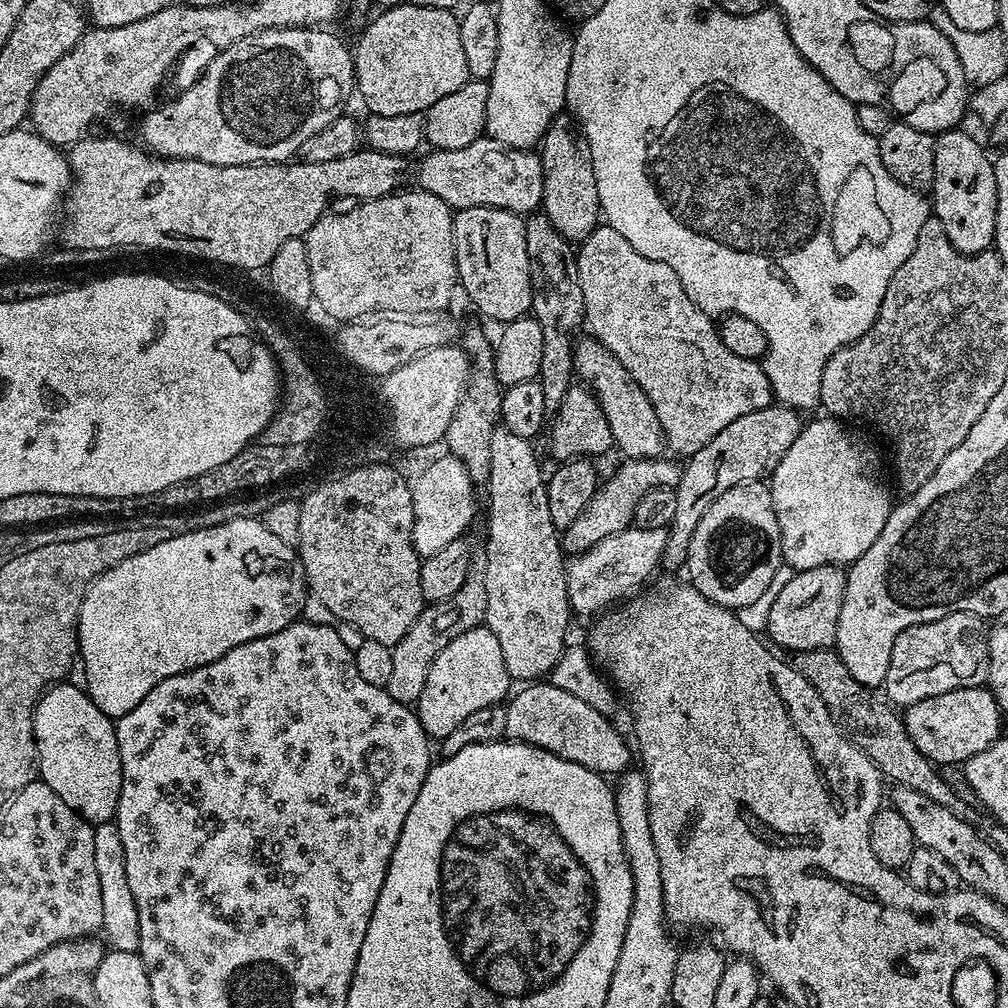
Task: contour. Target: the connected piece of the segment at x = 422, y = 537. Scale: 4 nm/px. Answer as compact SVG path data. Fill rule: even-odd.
M443 455L438 457L412 484L414 502L412 541L414 550L421 554L437 552L442 550L442 546L450 546L450 542L461 539L476 514L477 489L466 466L462 466L457 456Z

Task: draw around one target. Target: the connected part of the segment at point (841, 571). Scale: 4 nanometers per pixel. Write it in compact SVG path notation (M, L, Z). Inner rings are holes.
M827 564L814 566L814 570L805 572L793 571L791 575L787 577L786 586L779 591L778 598L771 607L766 629L767 639L777 649L785 648L788 654L832 648L836 642L838 614L842 614L842 598L846 586L845 569L839 564Z

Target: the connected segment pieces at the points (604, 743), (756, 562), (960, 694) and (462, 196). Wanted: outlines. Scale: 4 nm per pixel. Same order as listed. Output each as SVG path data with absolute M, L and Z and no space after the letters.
M532 682L521 688L524 689L506 704L504 736L507 739L541 748L571 764L586 766L588 772L597 774L619 774L631 765L628 763L634 760L634 752L629 741L628 744L624 741L623 734L595 708L595 703L574 698L549 682Z
M763 479L746 481L722 493L702 515L698 530L694 530L694 538L690 538L687 579L711 604L721 604L724 608L733 610L749 606L769 589L770 582L781 568L782 546L778 518L774 514L771 487Z
M984 686L959 688L950 690L946 694L934 694L934 698L922 698L922 702L914 702L903 709L902 719L910 734L910 742L914 742L914 746L918 746L918 750L922 750L924 757L937 766L943 766L943 764L963 765L970 758L982 754L982 750L986 750L1002 736L1000 707L996 704L992 693Z
M481 138L462 146L462 150L429 151L429 156L416 168L416 180L421 189L434 198L442 198L453 210L490 206L517 214L532 214L543 205L544 175L542 162L535 151L508 148L497 140Z

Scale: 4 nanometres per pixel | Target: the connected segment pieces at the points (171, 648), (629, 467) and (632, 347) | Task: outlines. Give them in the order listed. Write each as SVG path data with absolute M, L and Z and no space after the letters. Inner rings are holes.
M258 518L251 520L231 520L222 522L218 526L210 526L206 530L194 530L193 532L182 532L169 535L168 539L150 546L150 550L142 550L106 570L97 580L93 580L88 585L88 593L84 596L84 601L80 607L80 630L78 633L78 656L84 660L84 680L88 696L102 710L102 714L113 718L119 718L130 714L158 682L170 678L174 674L182 674L194 670L198 666L206 666L222 654L234 650L234 646L242 646L242 642L250 642L254 638L262 638L266 634L274 634L286 626L296 623L301 619L304 611L304 602L309 599L310 593L304 578L304 568L300 565L300 557L297 549L291 544L282 542Z
M661 454L649 460L625 459L624 465L609 478L597 487L589 504L582 510L570 526L562 529L562 547L565 553L579 554L586 552L597 546L598 542L604 538L609 538L612 534L618 534L624 528L629 527L634 510L642 498L655 488L676 489L679 486L681 465L675 464L672 460L667 460L667 455Z
M597 226L579 245L576 265L582 286L586 328L592 331L589 333L594 339L602 342L602 346L606 346L606 350L610 350L610 354L614 354L614 358L618 358L618 362L622 362L622 366L626 366L630 378L634 378L634 382L638 382L638 386L644 391L646 398L650 398L650 406L654 406L654 414L658 416L658 422L664 431L664 442L669 449L673 448L674 451L681 452L682 457L689 458L706 446L726 426L729 426L730 422L737 421L744 414L762 410L773 403L772 382L766 378L763 367L750 358L738 358L738 354L734 354L722 343L719 327L714 323L713 317L709 316L707 312L698 310L698 306L694 306L694 302L690 302L686 290L682 290L682 282L678 278L678 274L673 268L666 266L666 262L654 262L650 258L646 258L646 254L638 254L638 250L634 250L634 246L630 246L630 242L626 242L626 238L622 238L622 234L618 234L618 230L607 226Z

